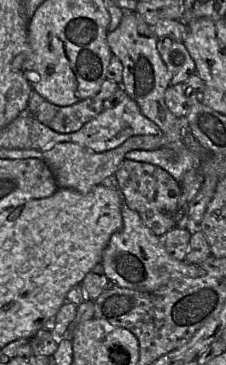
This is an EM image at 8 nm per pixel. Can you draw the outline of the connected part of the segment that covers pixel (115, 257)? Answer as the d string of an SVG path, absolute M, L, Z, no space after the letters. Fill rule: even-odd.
M123 200L121 205L122 228L113 233L102 253L102 265L109 280L121 287L139 291L154 291L175 277L197 277L207 273L198 265L178 260L166 250L163 240L141 220L139 214Z

